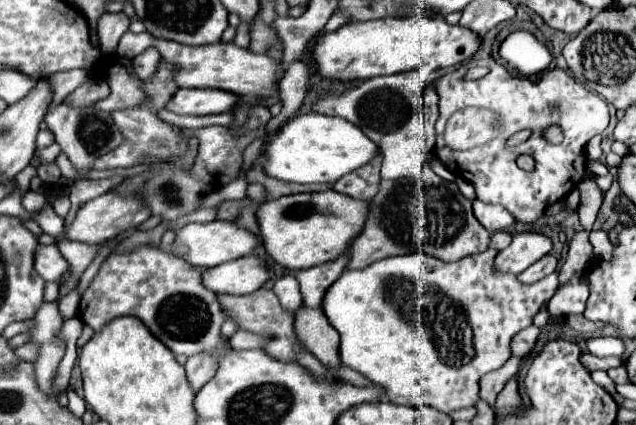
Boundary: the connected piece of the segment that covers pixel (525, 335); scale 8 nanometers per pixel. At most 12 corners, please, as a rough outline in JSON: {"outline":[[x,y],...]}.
{"outline":[[522,329],[514,337],[516,357],[530,355],[538,345],[540,329]]}

